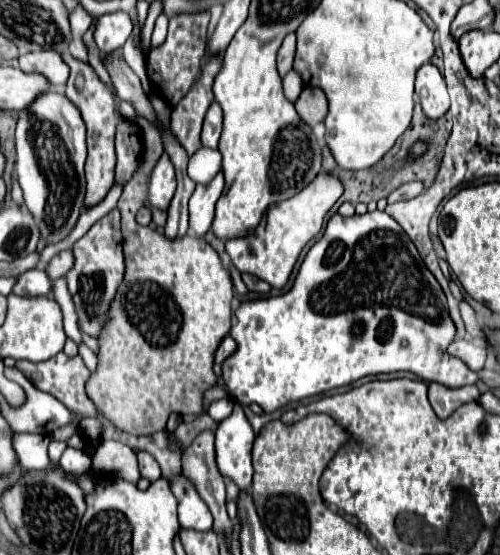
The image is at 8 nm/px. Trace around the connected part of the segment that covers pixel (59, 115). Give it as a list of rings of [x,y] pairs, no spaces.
[[[56,91],[40,93],[32,105],[20,111],[16,123],[16,153],[16,177],[24,191],[26,207],[34,213],[42,237],[48,243],[56,243],[76,225],[86,193],[86,127],[66,95]]]

